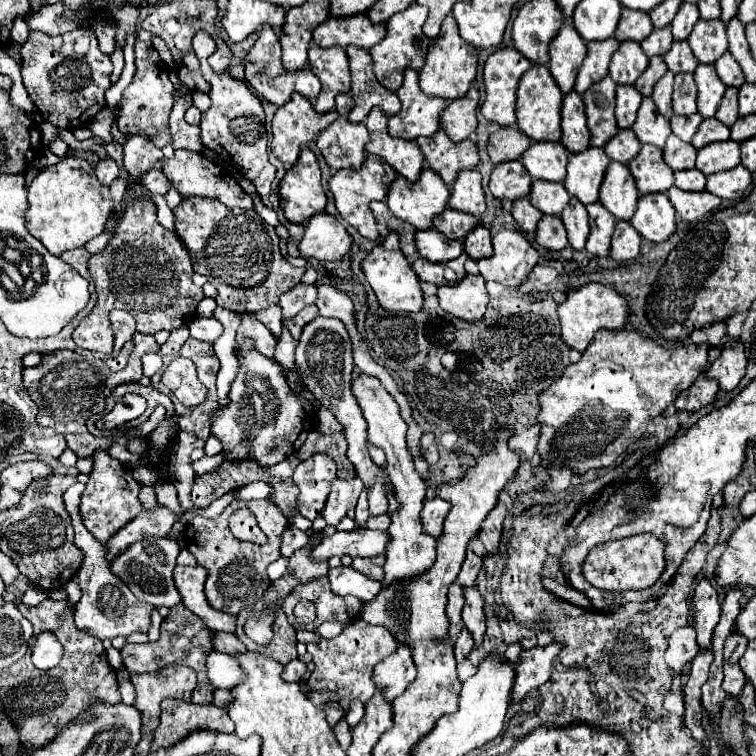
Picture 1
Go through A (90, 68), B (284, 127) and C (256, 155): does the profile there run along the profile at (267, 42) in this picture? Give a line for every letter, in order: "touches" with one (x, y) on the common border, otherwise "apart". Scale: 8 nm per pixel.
A: apart
B: touches (291, 96)
C: touches (251, 88)

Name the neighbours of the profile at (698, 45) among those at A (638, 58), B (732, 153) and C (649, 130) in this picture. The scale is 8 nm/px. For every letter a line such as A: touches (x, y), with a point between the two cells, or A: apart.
A: apart
B: apart
C: apart

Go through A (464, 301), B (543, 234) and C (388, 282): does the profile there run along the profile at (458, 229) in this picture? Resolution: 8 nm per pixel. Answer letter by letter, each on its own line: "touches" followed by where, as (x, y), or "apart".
A: apart
B: apart
C: apart

